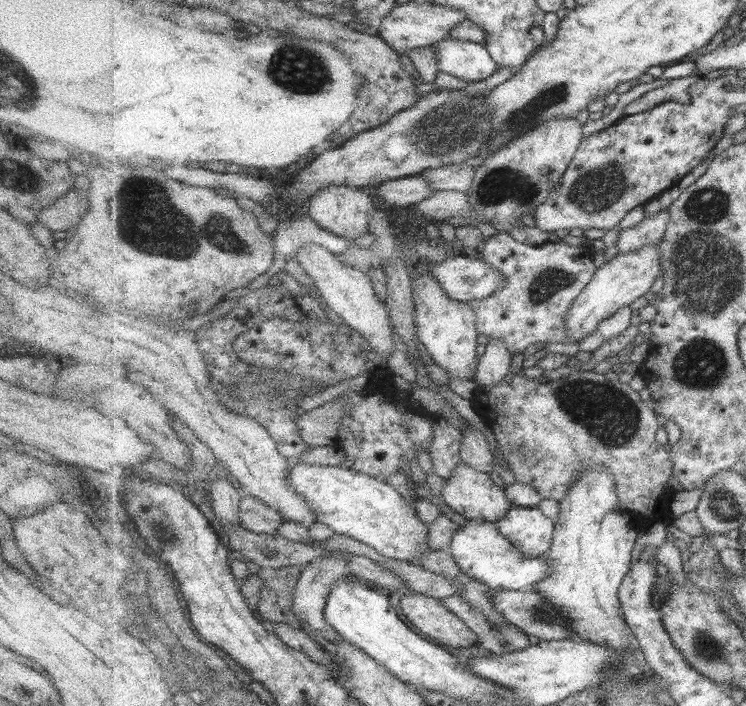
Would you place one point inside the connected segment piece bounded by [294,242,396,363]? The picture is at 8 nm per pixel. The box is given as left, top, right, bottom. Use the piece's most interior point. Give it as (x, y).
(348, 291)

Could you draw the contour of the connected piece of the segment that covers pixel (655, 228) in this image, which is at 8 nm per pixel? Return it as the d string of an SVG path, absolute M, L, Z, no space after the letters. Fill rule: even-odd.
M651 208L640 223L620 232L616 242L618 254L631 254L645 246L657 246L664 239L669 221L669 208L661 211Z

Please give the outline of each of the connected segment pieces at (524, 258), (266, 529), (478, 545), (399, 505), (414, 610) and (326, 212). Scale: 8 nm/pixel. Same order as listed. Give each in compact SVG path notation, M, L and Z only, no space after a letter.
M509 231L487 234L485 243L481 246L478 254L485 262L495 266L505 276L505 285L499 293L493 294L483 300L472 300L469 304L477 314L477 330L479 334L485 335L488 340L499 339L505 342L508 349L515 352L523 352L525 348L535 342L561 342L567 344L572 342L567 334L567 315L573 309L574 302L585 291L585 288L593 281L598 272L597 266L593 264L593 252L588 246L569 246L563 241L546 242L541 245L529 246L524 241L518 242L509 234Z
M246 493L240 502L240 520L245 529L262 535L277 533L278 528L285 522L285 518L277 510Z
M467 519L467 523L455 533L449 551L465 574L489 588L517 591L535 589L536 584L550 574L550 562L545 556L529 558L503 535L495 522Z
M292 460L292 474L290 481L293 488L301 493L316 512L318 522L326 524L335 534L340 534L359 540L368 546L377 549L383 556L402 560L403 562L420 562L422 552L432 549L429 546L430 525L420 519L418 510L413 508L393 486L386 484L373 475L353 472L350 468L338 466L319 466L318 464L295 463Z
M414 593L402 594L401 610L404 616L420 631L434 638L441 644L453 649L456 652L466 652L472 650L472 646L479 645L480 638L467 626L461 618L454 612L447 610L440 599L435 599L431 596Z
M331 185L318 190L310 198L307 213L321 228L342 237L354 239L361 238L363 234L370 232L370 220L376 210L373 194L368 190L347 185Z

